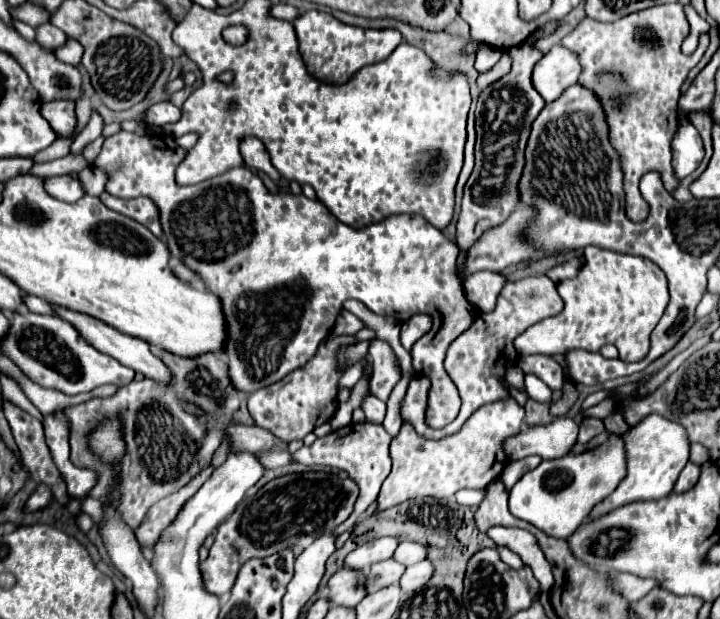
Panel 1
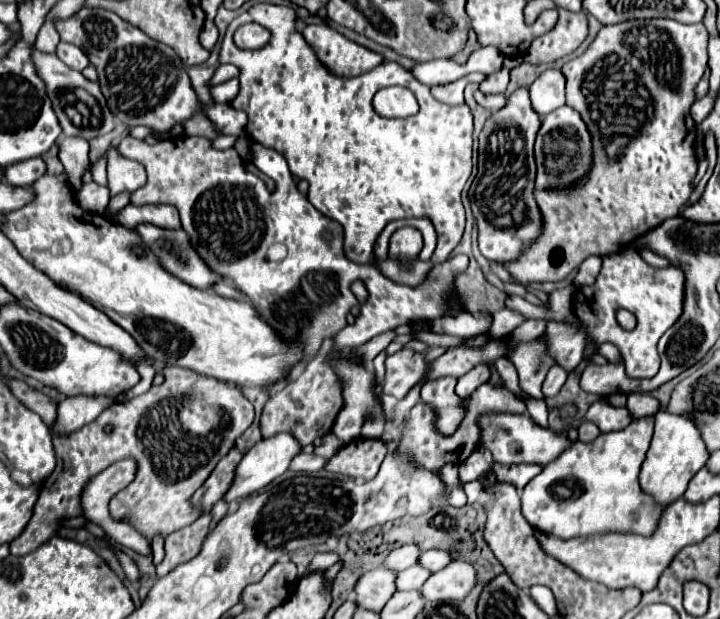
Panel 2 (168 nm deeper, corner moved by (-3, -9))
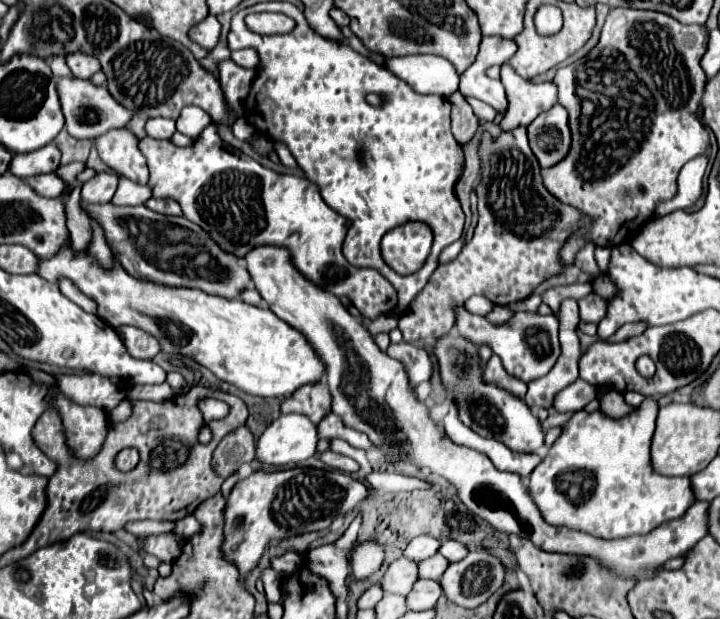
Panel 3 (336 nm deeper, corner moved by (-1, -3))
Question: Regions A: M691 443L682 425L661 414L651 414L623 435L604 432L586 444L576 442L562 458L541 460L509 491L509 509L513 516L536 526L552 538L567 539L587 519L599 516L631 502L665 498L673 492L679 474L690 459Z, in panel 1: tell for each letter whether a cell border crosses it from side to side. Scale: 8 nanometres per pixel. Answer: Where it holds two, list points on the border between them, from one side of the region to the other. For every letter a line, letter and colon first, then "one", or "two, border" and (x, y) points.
A: two, border (623, 435), (626, 473), (617, 486), (590, 511), (588, 514), (589, 518)

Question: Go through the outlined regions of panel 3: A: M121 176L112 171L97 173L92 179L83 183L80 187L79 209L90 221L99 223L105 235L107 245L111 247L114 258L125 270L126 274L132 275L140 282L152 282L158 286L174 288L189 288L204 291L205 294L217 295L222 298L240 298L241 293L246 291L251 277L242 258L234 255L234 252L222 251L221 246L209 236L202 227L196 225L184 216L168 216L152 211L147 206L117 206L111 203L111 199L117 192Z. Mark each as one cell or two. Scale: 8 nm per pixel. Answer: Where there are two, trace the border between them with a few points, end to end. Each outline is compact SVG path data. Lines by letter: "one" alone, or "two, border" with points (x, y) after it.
A: two, border (81, 201), (85, 203), (110, 202)

